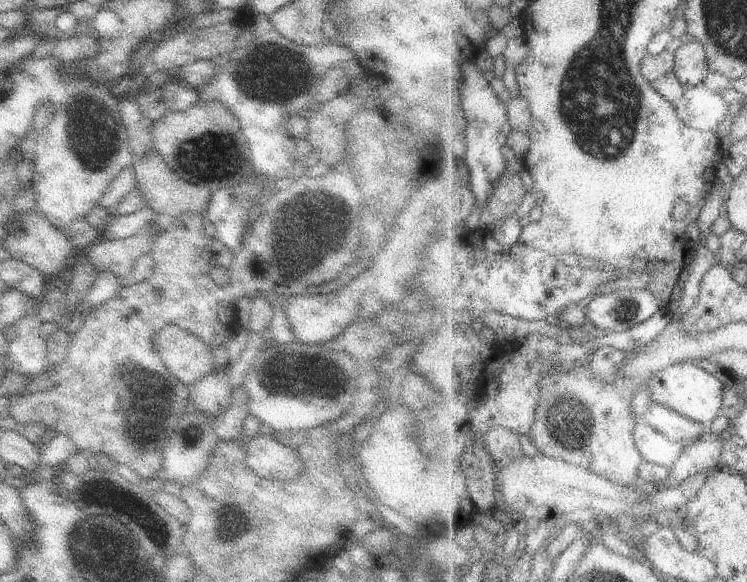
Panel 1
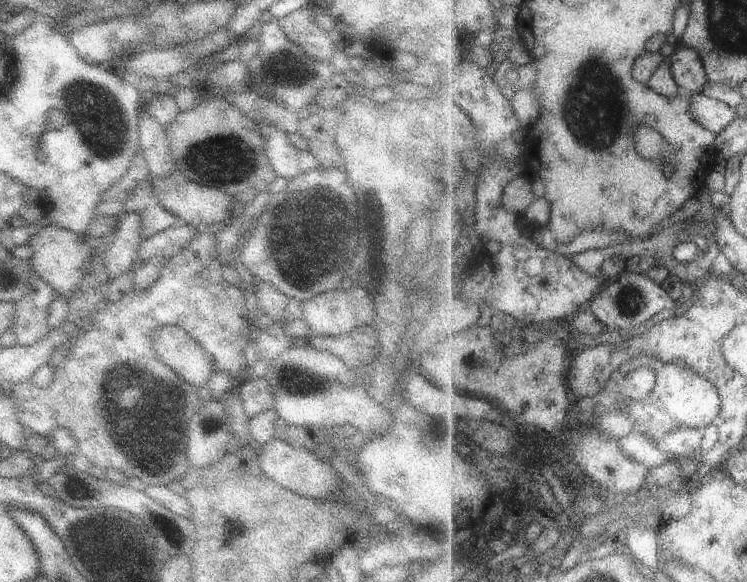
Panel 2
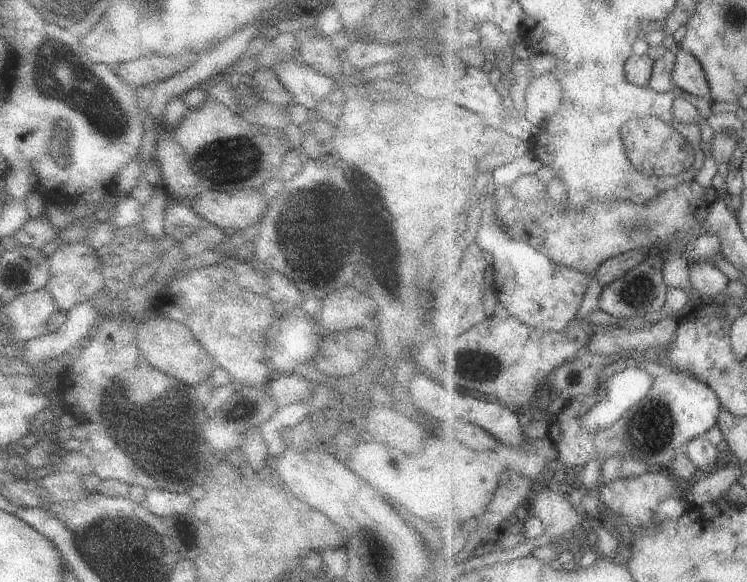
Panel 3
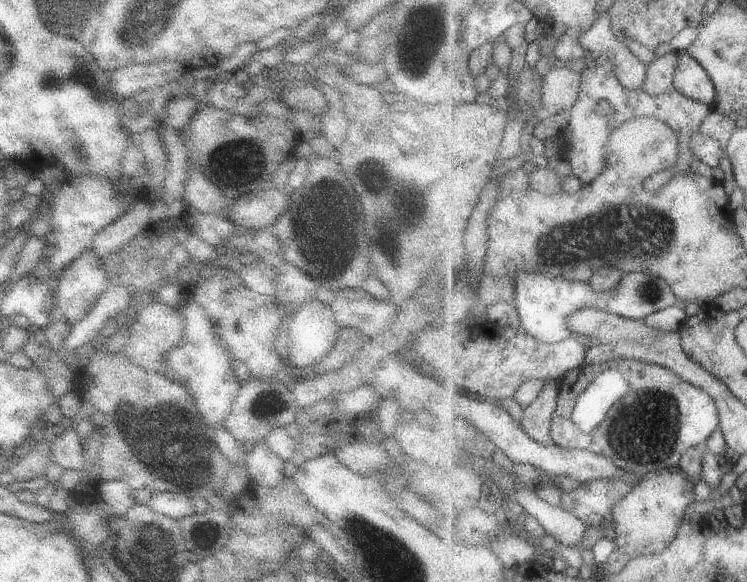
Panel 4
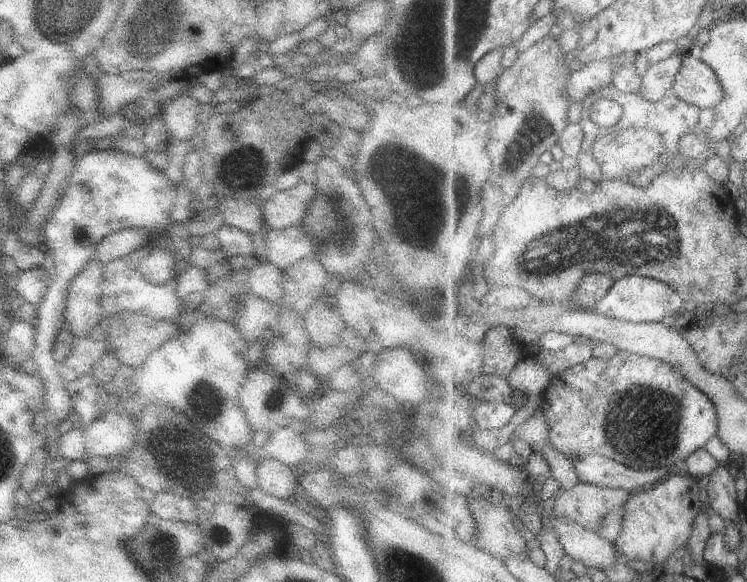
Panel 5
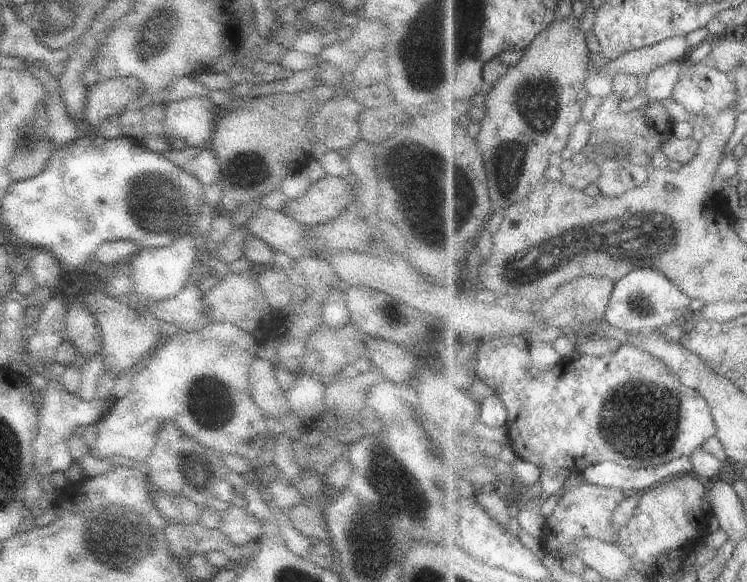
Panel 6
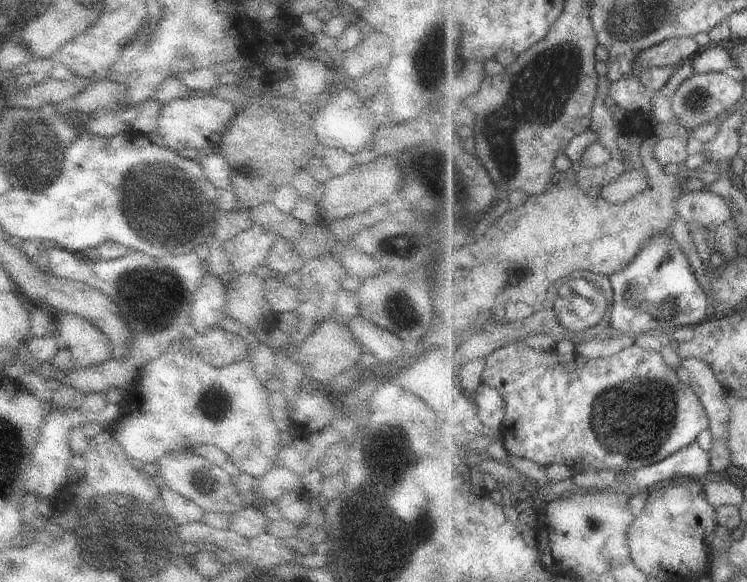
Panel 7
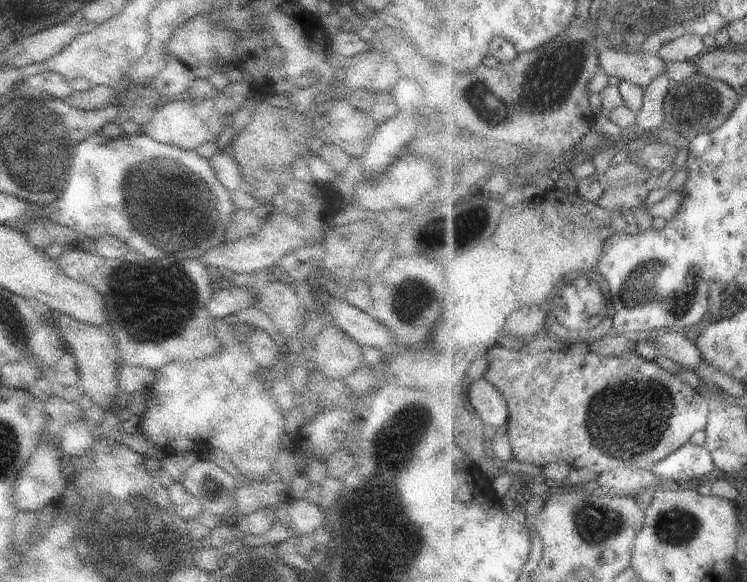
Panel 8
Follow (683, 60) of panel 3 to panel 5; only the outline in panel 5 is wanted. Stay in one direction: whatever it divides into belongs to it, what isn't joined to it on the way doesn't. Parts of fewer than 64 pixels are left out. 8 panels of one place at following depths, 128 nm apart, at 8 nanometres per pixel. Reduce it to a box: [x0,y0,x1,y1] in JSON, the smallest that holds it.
[667,52,726,111]

